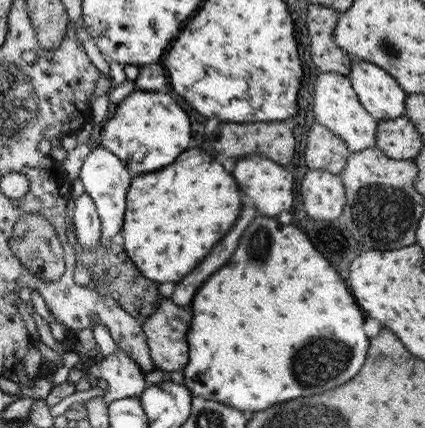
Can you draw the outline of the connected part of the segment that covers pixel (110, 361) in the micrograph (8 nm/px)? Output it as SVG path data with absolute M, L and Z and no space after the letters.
M117 345L115 354L102 358L87 371L89 376L107 382L105 404L115 398L138 397L146 387L142 370Z

